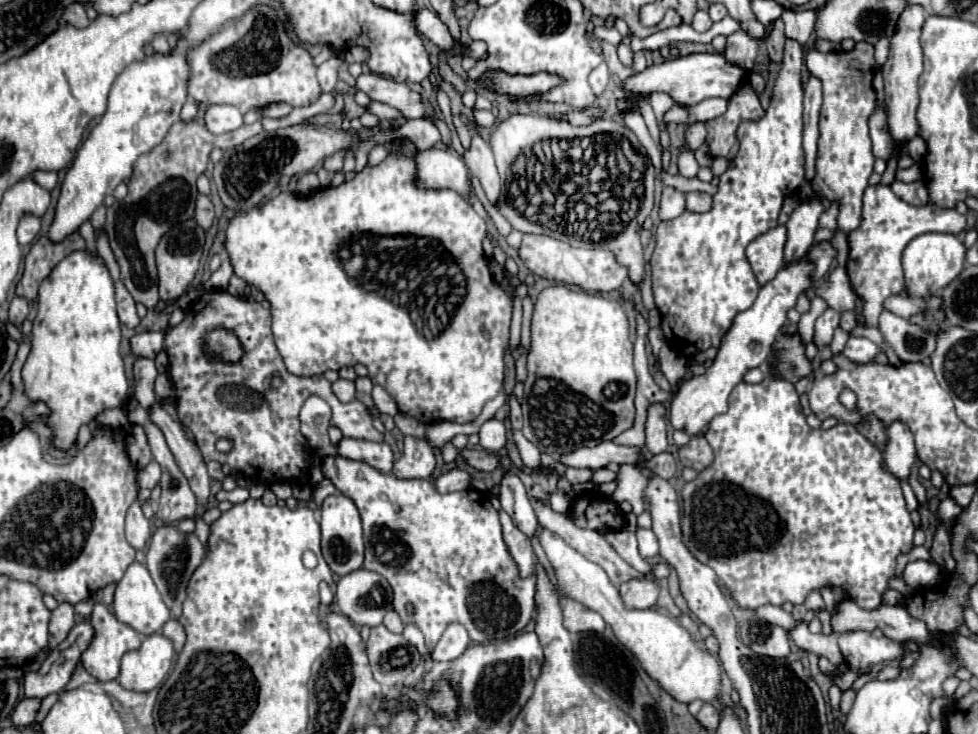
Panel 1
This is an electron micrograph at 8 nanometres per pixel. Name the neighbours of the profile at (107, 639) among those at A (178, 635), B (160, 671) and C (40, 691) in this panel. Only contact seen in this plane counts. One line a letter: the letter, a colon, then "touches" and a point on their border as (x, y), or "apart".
A: apart
B: touches (131, 650)
C: touches (89, 642)

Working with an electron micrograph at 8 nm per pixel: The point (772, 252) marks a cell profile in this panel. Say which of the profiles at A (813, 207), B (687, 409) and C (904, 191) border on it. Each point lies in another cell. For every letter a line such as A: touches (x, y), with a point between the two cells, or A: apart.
A: touches (784, 245)
B: touches (774, 276)
C: apart

